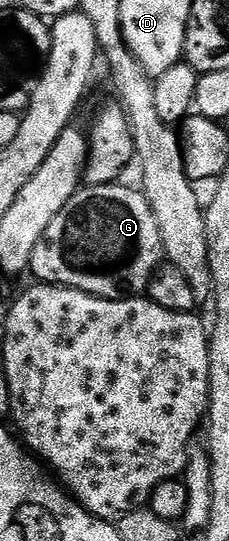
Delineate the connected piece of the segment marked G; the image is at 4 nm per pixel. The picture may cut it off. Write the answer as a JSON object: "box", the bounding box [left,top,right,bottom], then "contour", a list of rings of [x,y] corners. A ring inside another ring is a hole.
{"box":[30,186,165,300],"contour":[[[89,186],[77,190],[74,197],[54,216],[50,228],[38,240],[30,267],[35,281],[53,286],[69,286],[87,294],[110,300],[122,300],[143,295],[151,287],[156,271],[165,261],[162,236],[158,232],[158,220],[146,200],[143,189],[132,186]]]}

